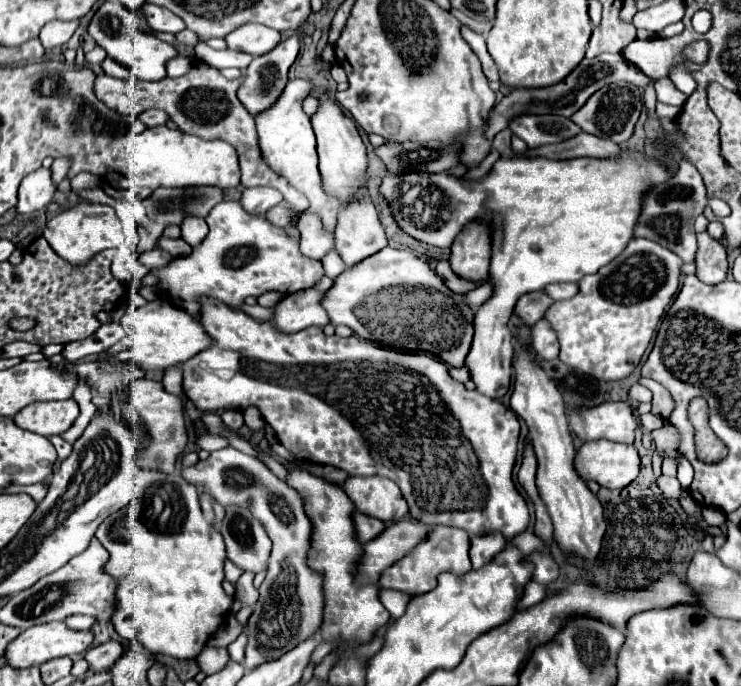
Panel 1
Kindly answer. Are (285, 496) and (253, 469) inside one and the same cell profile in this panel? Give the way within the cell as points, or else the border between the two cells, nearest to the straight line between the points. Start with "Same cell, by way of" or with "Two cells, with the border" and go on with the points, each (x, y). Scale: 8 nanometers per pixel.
Same cell, by way of (272, 485)

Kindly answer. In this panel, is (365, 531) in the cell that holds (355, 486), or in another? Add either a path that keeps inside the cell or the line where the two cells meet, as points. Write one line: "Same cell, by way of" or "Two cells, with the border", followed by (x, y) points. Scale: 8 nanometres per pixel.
Two cells, with the border (355, 510), (360, 511), (360, 513), (364, 513), (364, 515), (375, 517), (376, 519), (383, 521), (386, 525)

